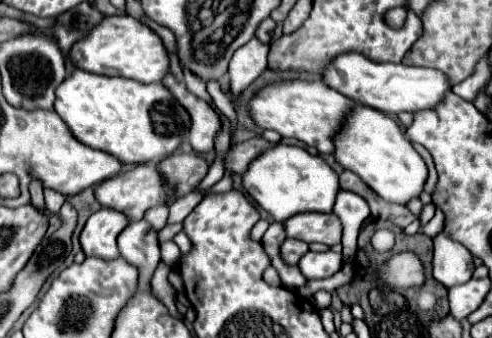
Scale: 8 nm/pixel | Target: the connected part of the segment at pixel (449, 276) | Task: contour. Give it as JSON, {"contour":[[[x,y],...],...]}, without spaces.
{"contour":[[[441,232],[435,238],[435,258],[433,258],[433,276],[443,286],[451,288],[457,284],[465,284],[471,280],[475,270],[471,252],[461,246],[459,242],[453,242],[445,232]]]}

